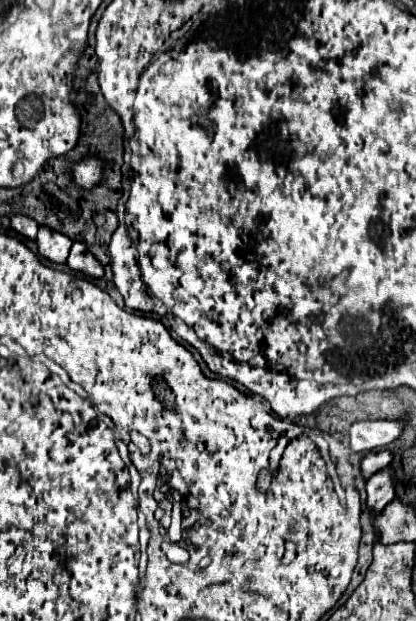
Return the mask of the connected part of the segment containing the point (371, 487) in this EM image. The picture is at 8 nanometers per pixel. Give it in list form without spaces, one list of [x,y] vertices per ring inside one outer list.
[[[380,470],[376,472],[368,482],[366,482],[366,506],[370,508],[372,514],[380,514],[386,504],[394,500],[394,480],[392,480],[392,470]]]

